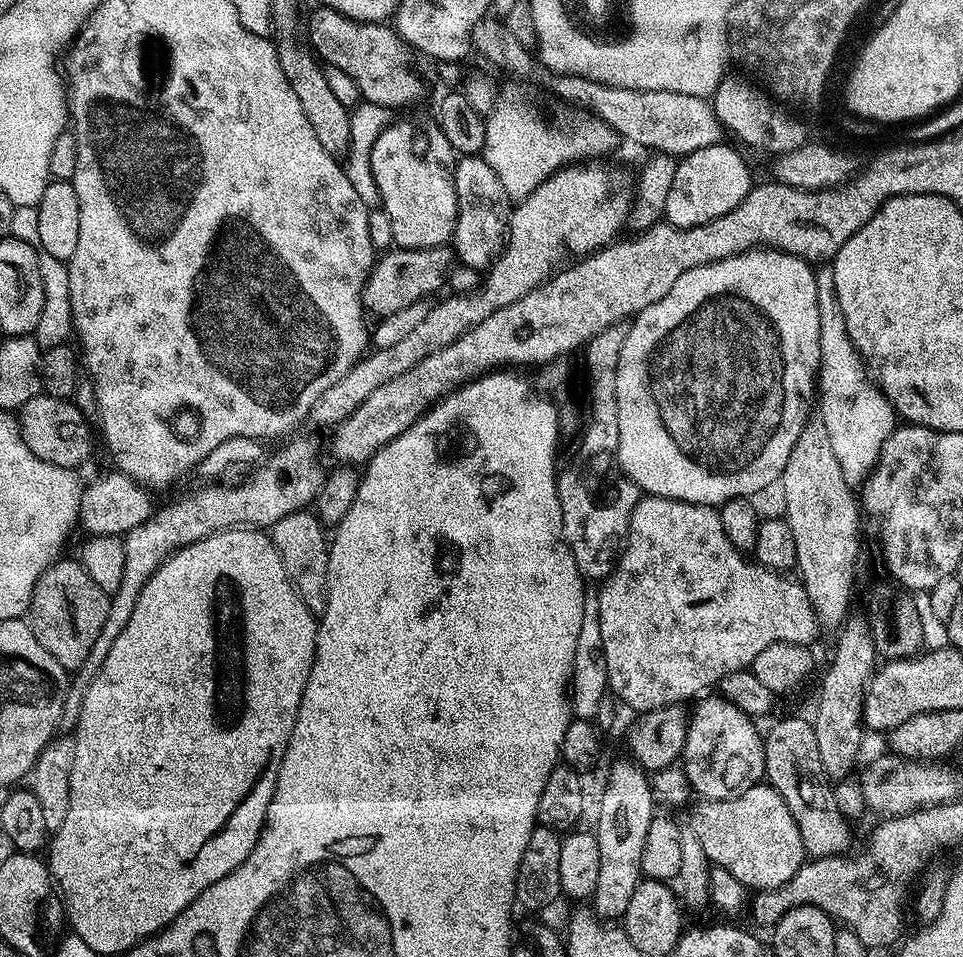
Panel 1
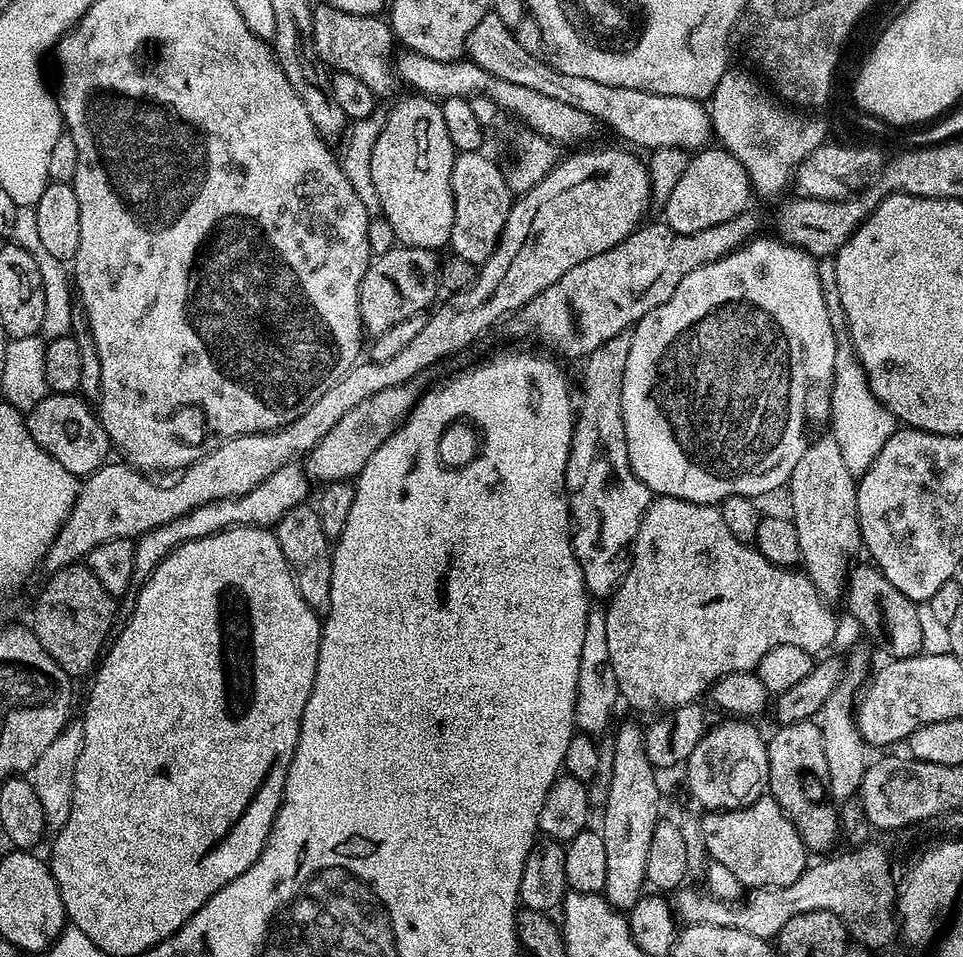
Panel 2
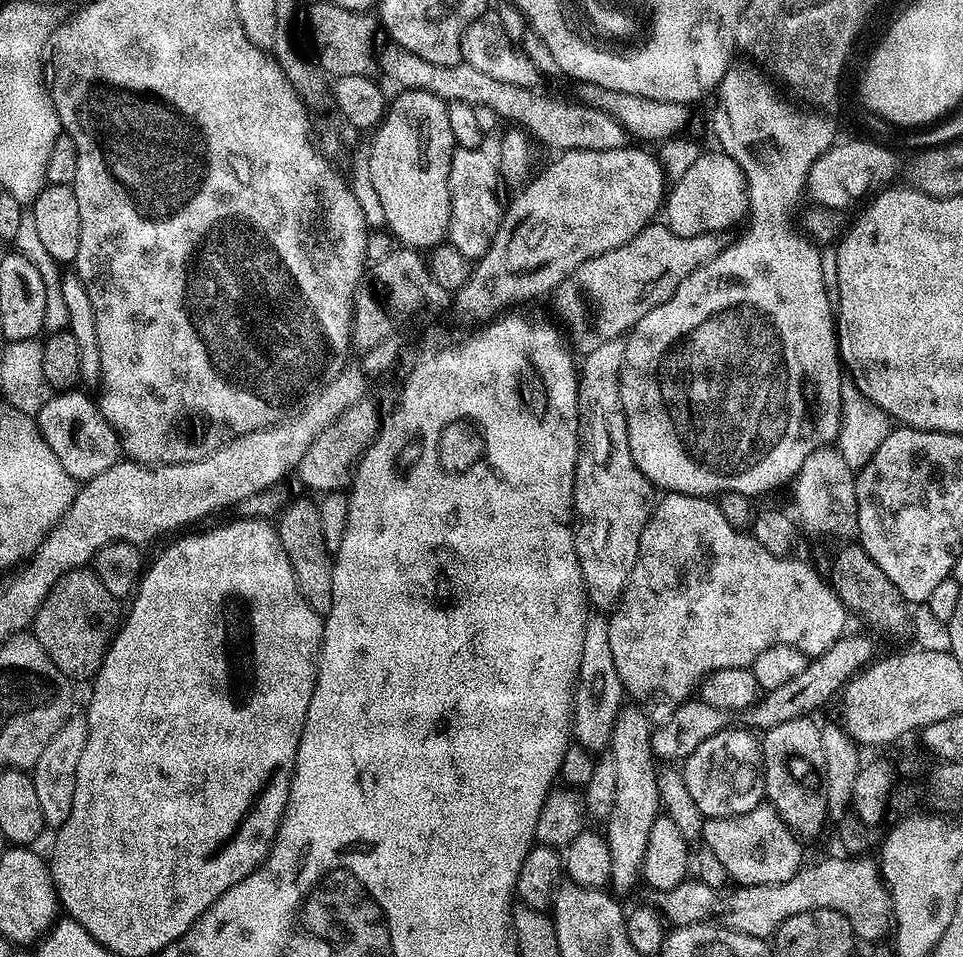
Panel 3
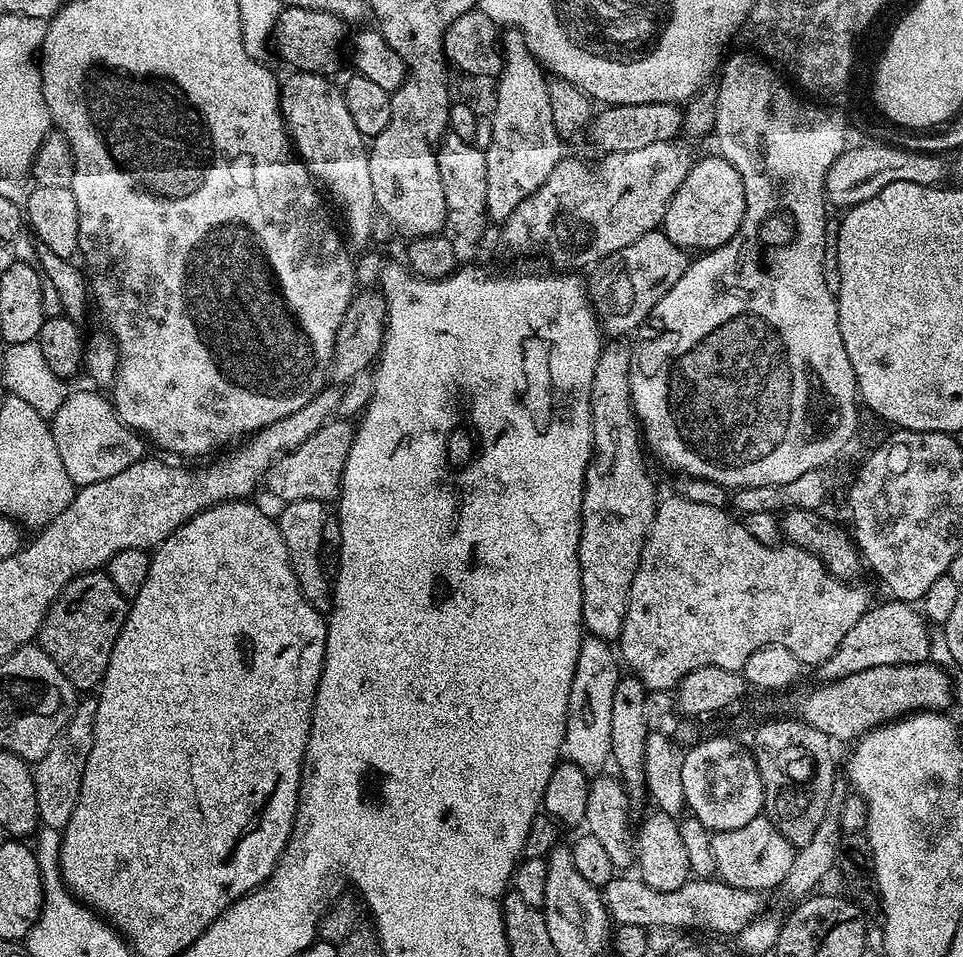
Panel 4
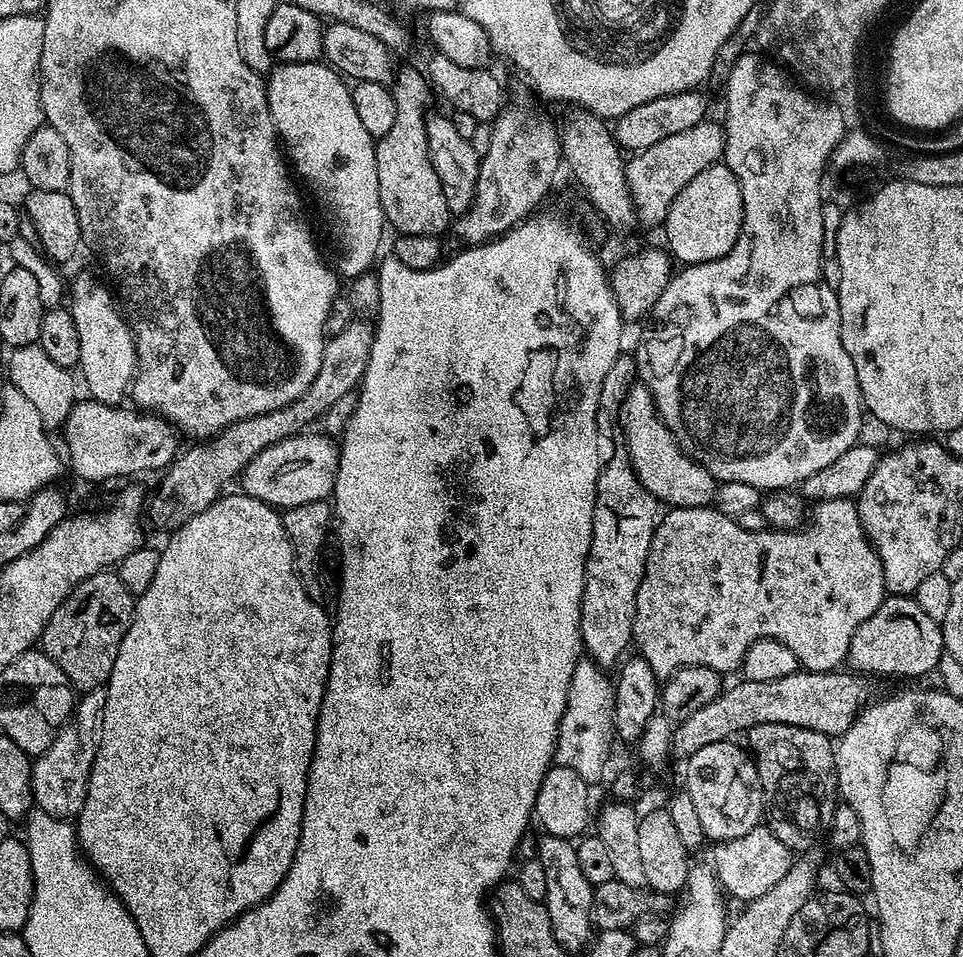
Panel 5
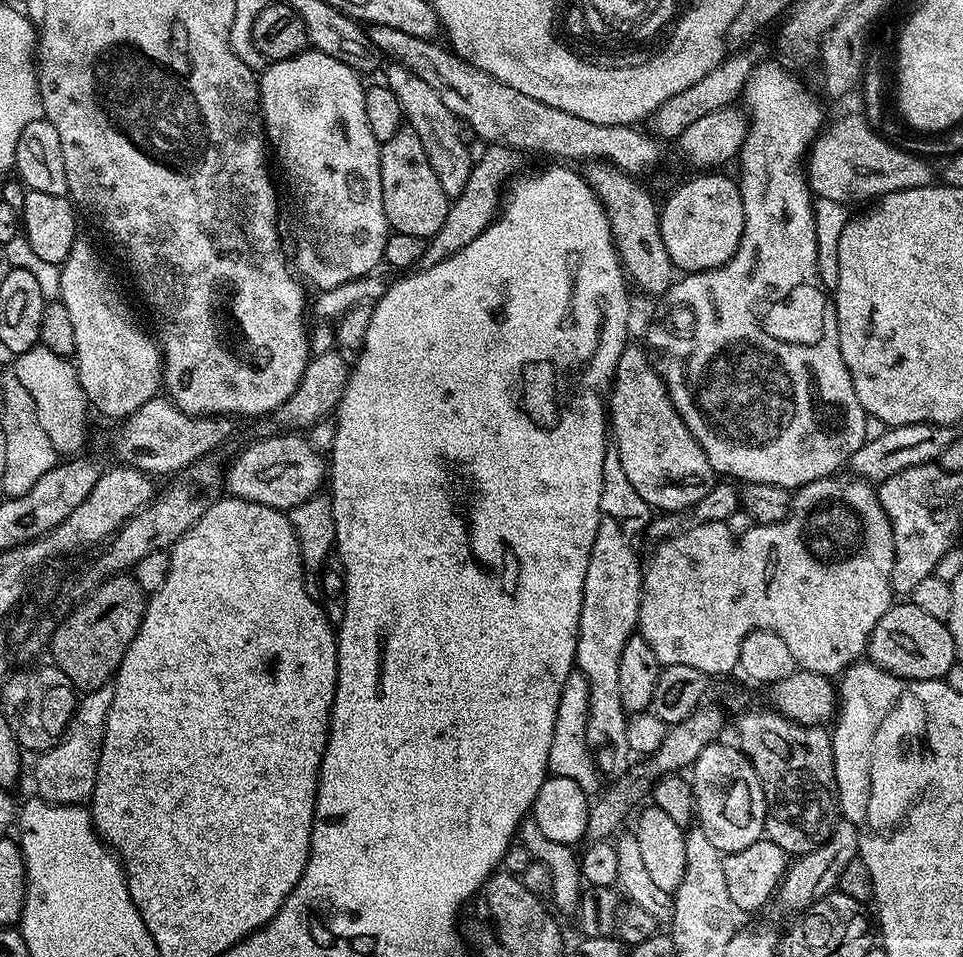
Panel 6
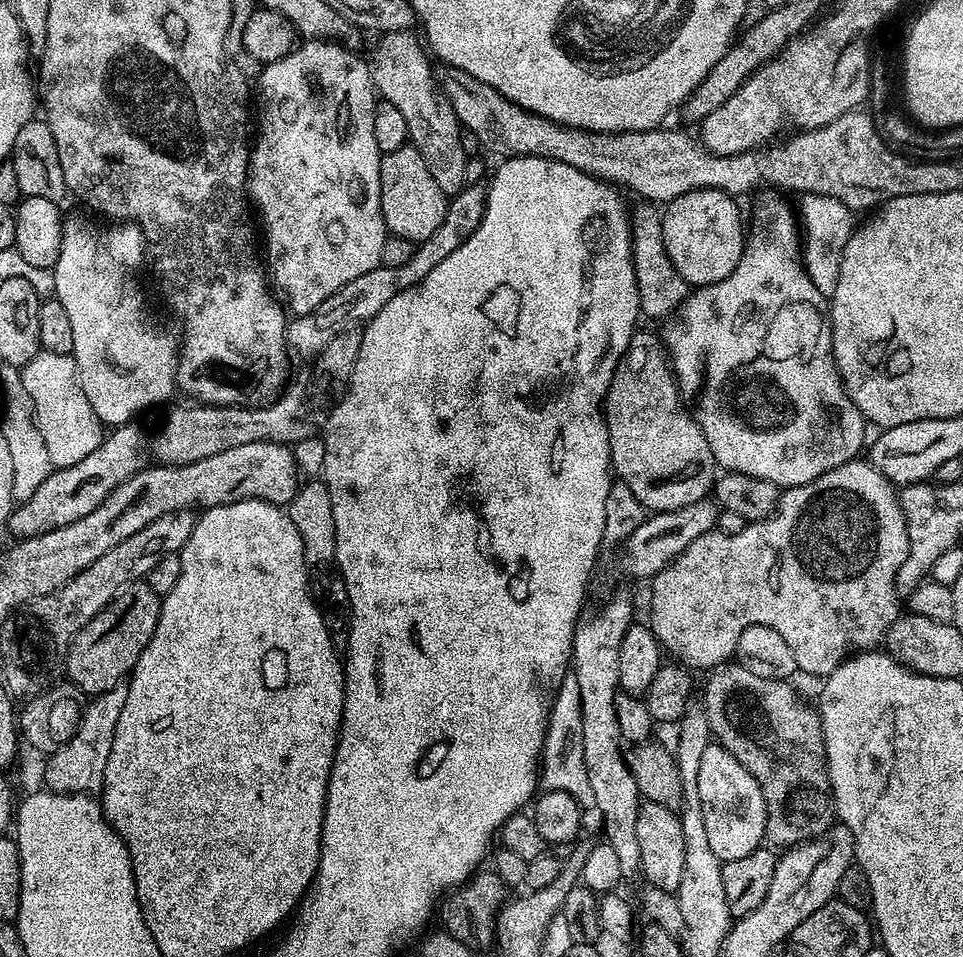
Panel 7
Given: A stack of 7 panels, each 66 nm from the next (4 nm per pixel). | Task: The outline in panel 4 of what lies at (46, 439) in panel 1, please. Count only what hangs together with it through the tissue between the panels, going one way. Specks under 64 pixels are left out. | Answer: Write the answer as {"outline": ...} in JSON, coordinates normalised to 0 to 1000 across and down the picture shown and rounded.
{"outline":[[[72,409],[64,424],[60,424],[52,437],[52,446],[64,487],[69,487],[69,495],[73,495],[80,508],[106,504],[106,499],[118,499],[118,495],[127,495],[131,487],[139,487],[139,483],[152,476],[150,457],[129,444],[111,413]]]}

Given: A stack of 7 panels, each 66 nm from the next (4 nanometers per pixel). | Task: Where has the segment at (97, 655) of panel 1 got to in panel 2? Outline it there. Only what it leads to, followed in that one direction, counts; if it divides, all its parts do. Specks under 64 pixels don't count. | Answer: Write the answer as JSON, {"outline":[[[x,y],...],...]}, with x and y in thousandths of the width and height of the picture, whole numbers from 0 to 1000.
{"outline":[[[310,484],[295,485],[285,495],[280,495],[268,508],[253,518],[240,518],[206,529],[193,537],[181,540],[177,545],[151,556],[140,565],[137,574],[139,583],[139,602],[142,607],[154,605],[160,595],[174,582],[174,578],[194,564],[205,564],[232,556],[234,552],[246,550],[285,550],[302,531],[317,526],[321,521],[320,506],[322,498]]]}

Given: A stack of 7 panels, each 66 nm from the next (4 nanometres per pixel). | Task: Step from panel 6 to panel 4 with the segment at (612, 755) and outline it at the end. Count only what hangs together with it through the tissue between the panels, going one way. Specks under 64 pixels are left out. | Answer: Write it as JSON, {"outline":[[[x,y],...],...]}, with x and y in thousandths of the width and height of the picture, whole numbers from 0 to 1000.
{"outline":[[[648,353],[631,358],[623,367],[617,403],[613,408],[617,471],[606,501],[600,583],[606,655],[614,664],[636,671],[643,666],[650,646],[654,612],[665,590],[669,563],[679,545],[683,517],[681,506],[669,486],[667,451],[656,429],[652,398],[656,359]]]}

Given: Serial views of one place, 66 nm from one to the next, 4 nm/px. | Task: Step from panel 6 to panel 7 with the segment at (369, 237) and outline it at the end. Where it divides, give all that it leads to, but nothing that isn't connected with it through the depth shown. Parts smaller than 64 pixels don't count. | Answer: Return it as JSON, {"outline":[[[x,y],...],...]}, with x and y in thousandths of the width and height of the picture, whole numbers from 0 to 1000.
{"outline":[[[317,41],[315,45],[283,67],[275,67],[270,72],[270,143],[264,146],[258,164],[260,181],[255,193],[256,204],[270,216],[270,226],[274,229],[274,247],[278,250],[278,280],[276,288],[281,300],[293,310],[298,325],[304,331],[317,329],[328,320],[343,311],[351,303],[355,303],[361,295],[375,289],[381,283],[396,277],[397,257],[401,248],[399,229],[395,212],[397,211],[397,194],[395,193],[395,164],[393,148],[388,148],[387,117],[393,108],[391,97],[386,86],[386,73],[381,62],[369,59],[356,45],[344,42]]]}

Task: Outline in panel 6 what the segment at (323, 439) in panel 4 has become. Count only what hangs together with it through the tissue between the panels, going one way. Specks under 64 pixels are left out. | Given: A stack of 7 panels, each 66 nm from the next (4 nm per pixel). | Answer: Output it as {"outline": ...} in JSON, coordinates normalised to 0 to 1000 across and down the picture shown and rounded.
{"outline":[[[283,454],[264,462],[234,492],[233,510],[240,519],[302,533],[331,515],[339,499],[339,483],[333,473],[325,471],[319,459],[307,454]]]}

